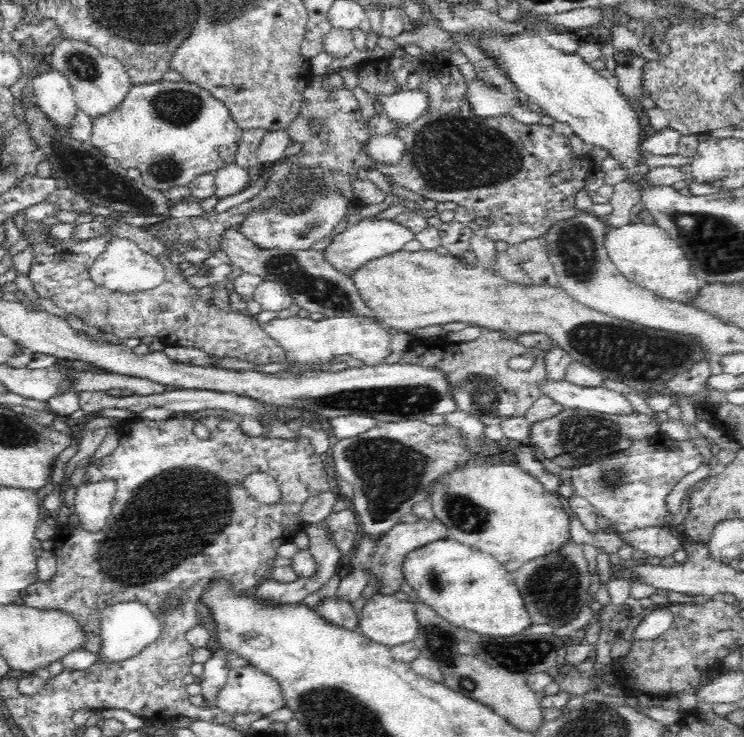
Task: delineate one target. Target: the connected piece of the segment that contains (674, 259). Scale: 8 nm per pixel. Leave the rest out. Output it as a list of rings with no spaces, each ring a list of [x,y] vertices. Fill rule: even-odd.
[[[640,221],[619,227],[610,226],[605,236],[605,247],[610,259],[628,280],[659,298],[684,303],[695,295],[697,288],[704,282],[691,272],[691,263],[686,252],[678,246],[682,245],[670,238],[663,228]]]

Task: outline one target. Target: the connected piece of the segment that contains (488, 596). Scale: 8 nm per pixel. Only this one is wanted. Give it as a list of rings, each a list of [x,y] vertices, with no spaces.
[[[444,539],[413,550],[403,562],[403,578],[445,620],[468,632],[508,638],[525,633],[535,625],[514,584],[512,573],[493,556],[472,550],[454,539]]]

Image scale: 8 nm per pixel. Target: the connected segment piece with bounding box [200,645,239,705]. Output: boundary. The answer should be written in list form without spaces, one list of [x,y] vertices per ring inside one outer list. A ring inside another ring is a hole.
[[[220,645],[214,652],[211,653],[211,657],[203,663],[204,670],[200,675],[202,695],[206,698],[204,704],[214,705],[216,693],[220,690],[220,687],[228,682],[228,676],[230,676],[230,669],[232,668],[232,658],[239,656],[236,651],[232,651],[230,647],[224,647]]]

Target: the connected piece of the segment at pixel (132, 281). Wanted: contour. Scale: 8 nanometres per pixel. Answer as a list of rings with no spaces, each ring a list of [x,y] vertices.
[[[116,238],[106,246],[89,269],[90,279],[112,292],[138,293],[156,288],[164,280],[164,271],[152,256],[146,254],[133,241]]]

